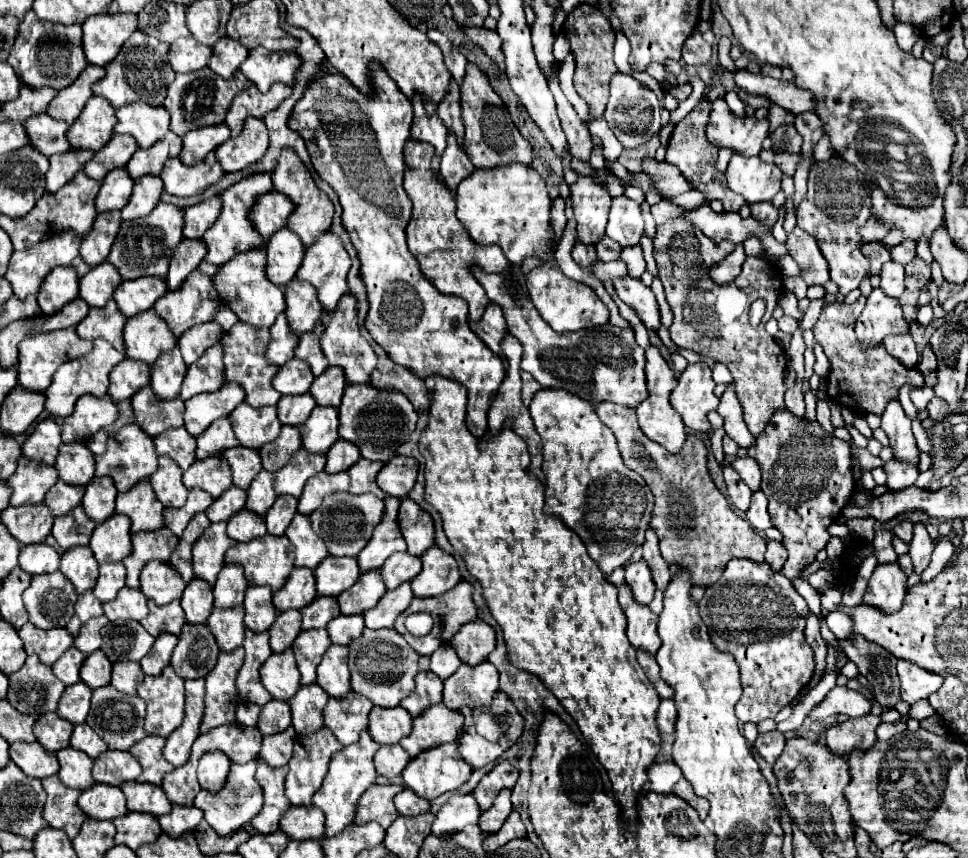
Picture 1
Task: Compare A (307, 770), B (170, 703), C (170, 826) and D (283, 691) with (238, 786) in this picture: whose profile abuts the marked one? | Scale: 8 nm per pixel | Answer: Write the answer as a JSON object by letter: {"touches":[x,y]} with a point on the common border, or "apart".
{"A":"apart","B":"apart","C":{"touches":[199,809]},"D":"apart"}

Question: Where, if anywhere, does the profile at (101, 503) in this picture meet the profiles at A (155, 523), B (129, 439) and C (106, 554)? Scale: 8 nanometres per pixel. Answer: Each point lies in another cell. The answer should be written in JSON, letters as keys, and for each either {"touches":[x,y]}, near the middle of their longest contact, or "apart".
{"A":{"touches":[114,503]},"B":{"touches":[112,482]},"C":{"touches":[106,519]}}

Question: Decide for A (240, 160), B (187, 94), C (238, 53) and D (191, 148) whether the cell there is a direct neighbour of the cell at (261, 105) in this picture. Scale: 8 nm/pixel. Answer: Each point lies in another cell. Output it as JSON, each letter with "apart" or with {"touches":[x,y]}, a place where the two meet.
{"A":{"touches":[243,125]},"B":{"touches":[231,103]},"C":"apart","D":{"touches":[228,128]}}

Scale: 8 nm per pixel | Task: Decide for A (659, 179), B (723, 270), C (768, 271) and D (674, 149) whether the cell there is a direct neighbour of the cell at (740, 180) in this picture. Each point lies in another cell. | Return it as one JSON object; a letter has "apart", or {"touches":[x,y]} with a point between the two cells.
{"A":"apart","B":"apart","C":"apart","D":{"touches":[733,191]}}

